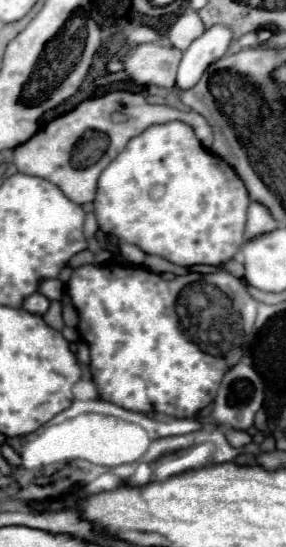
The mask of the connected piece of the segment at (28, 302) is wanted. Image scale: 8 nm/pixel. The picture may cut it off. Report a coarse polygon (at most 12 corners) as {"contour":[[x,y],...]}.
{"contour":[[39,292],[23,300],[23,310],[43,316],[49,300]]}

